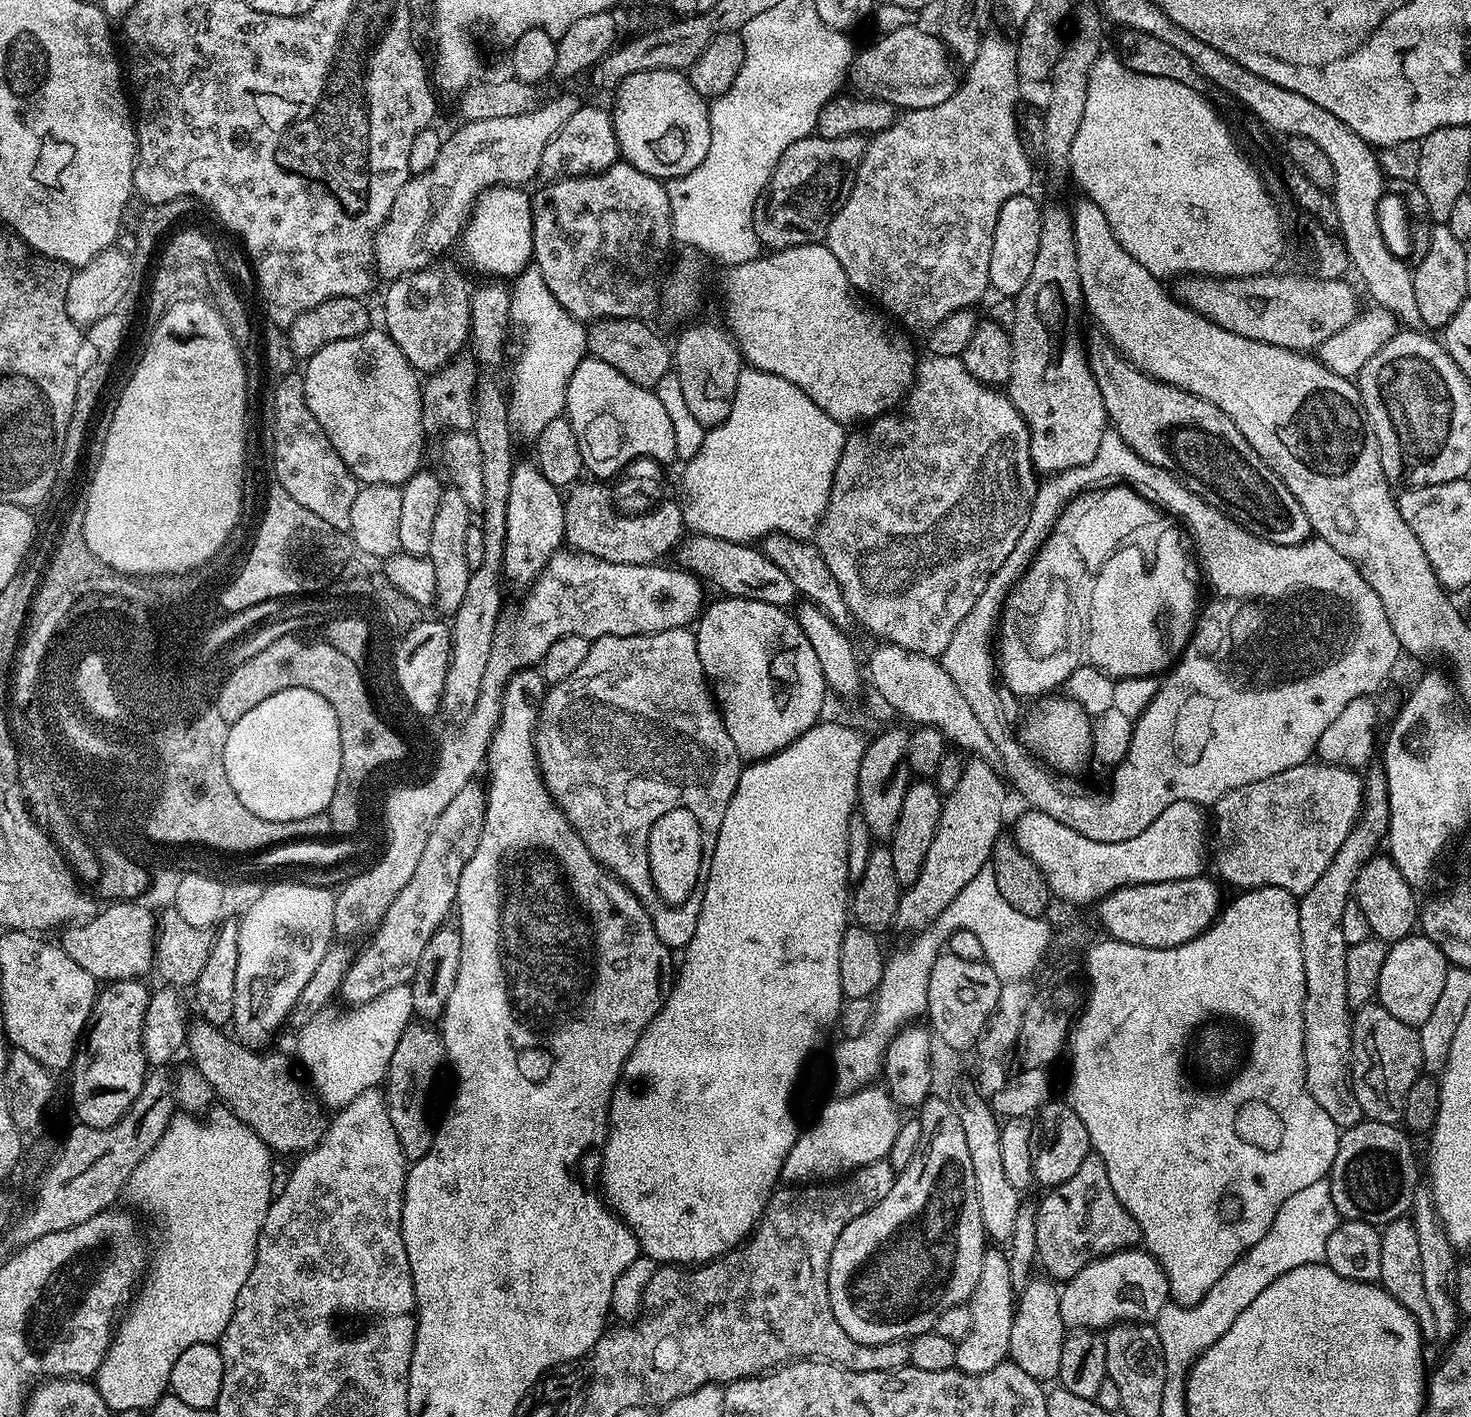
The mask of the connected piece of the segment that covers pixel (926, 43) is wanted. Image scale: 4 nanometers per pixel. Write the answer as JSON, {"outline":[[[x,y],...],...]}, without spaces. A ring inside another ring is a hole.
{"outline":[[[915,23],[893,33],[881,35],[869,48],[855,53],[850,69],[850,84],[861,97],[893,104],[897,110],[938,106],[956,93],[957,69],[943,40],[935,31],[927,32]]]}

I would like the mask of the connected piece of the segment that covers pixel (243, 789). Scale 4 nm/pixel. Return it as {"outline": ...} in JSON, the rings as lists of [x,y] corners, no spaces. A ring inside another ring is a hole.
{"outline":[[[305,688],[270,694],[270,698],[258,702],[254,710],[246,710],[238,722],[230,725],[224,747],[224,769],[226,778],[230,778],[230,786],[234,786],[234,794],[238,794],[246,810],[274,822],[307,821],[308,816],[316,816],[333,807],[334,786],[338,782],[341,762],[338,718],[334,718],[334,710],[322,694],[314,694],[314,690]]]}

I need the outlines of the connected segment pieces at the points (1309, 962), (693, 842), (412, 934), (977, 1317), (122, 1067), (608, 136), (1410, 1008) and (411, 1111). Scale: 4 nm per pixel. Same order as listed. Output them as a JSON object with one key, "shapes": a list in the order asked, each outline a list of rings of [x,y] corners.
{"shapes":[[[[1369,767],[1362,780],[1362,807],[1355,824],[1348,831],[1346,842],[1334,854],[1330,866],[1298,900],[1298,930],[1302,934],[1302,966],[1306,970],[1306,994],[1302,1022],[1304,1023],[1304,1077],[1306,1086],[1334,1118],[1340,1129],[1359,1124],[1362,1113],[1352,1093],[1350,1065],[1352,1063],[1352,1012],[1346,998],[1346,954],[1348,943],[1342,938],[1342,910],[1350,903],[1356,876],[1366,861],[1377,855],[1388,834],[1388,783],[1383,767]]],[[[675,808],[658,818],[647,838],[648,868],[656,896],[669,906],[681,904],[697,884],[702,854],[701,827],[690,810]]],[[[473,782],[462,786],[462,790],[458,790],[454,799],[446,805],[446,810],[438,814],[438,822],[434,822],[430,838],[426,838],[422,858],[410,882],[398,890],[398,898],[390,902],[386,914],[371,933],[372,941],[359,955],[355,955],[348,973],[344,975],[344,981],[340,983],[339,995],[345,996],[349,1005],[369,1004],[386,990],[394,990],[394,986],[403,984],[410,985],[415,978],[422,950],[445,923],[447,914],[449,916],[453,911],[458,878],[462,878],[462,870],[478,846],[484,821],[485,795],[483,783]]],[[[989,1247],[982,1258],[982,1274],[978,1274],[978,1286],[974,1286],[967,1302],[970,1334],[959,1340],[956,1346],[956,1367],[960,1371],[966,1374],[986,1374],[986,1370],[994,1370],[994,1366],[1009,1359],[1010,1326],[1014,1322],[1014,1301],[1017,1296],[1014,1282],[1010,1278],[1007,1255],[999,1247]]],[[[140,978],[114,980],[105,983],[99,989],[88,1024],[84,1027],[84,1034],[76,1046],[76,1056],[72,1059],[70,1069],[72,1108],[76,1111],[75,1119],[81,1124],[95,1128],[114,1126],[114,1122],[118,1122],[118,1118],[122,1118],[122,1114],[126,1114],[126,1110],[130,1110],[134,1098],[138,1098],[138,1094],[142,1094],[144,1080],[150,1071],[148,1059],[144,1057],[144,1048],[140,1045],[144,1015],[150,995],[150,988],[147,988],[144,983],[145,981]]],[[[585,103],[566,121],[566,126],[558,130],[558,134],[550,138],[546,150],[542,150],[539,175],[545,176],[543,179],[548,182],[562,180],[566,176],[591,176],[593,172],[601,172],[617,163],[619,156],[620,147],[609,109]]],[[[1413,934],[1389,944],[1386,962],[1382,962],[1382,974],[1378,974],[1378,1003],[1390,1010],[1390,1014],[1394,1014],[1398,1022],[1413,1026],[1424,1024],[1442,994],[1449,967],[1448,959],[1442,954],[1440,947],[1423,934]]],[[[409,1022],[406,1030],[402,1030],[402,1038],[398,1038],[398,1046],[394,1046],[394,1054],[390,1057],[388,1071],[382,1081],[390,1126],[394,1126],[398,1146],[402,1146],[404,1158],[409,1162],[421,1160],[426,1155],[434,1135],[432,1111],[436,1108],[436,1075],[440,1067],[446,1064],[444,1037],[441,1029],[434,1027],[428,1022]]]]}

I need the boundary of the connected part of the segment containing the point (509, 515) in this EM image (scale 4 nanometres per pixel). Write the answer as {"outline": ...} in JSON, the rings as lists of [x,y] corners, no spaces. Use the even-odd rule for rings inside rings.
{"outline":[[[517,463],[512,469],[510,478],[510,498],[506,502],[506,542],[504,543],[504,575],[503,579],[512,584],[530,586],[536,575],[550,562],[554,553],[561,551],[564,539],[564,501],[561,489],[555,488],[541,474],[535,463]]]}

